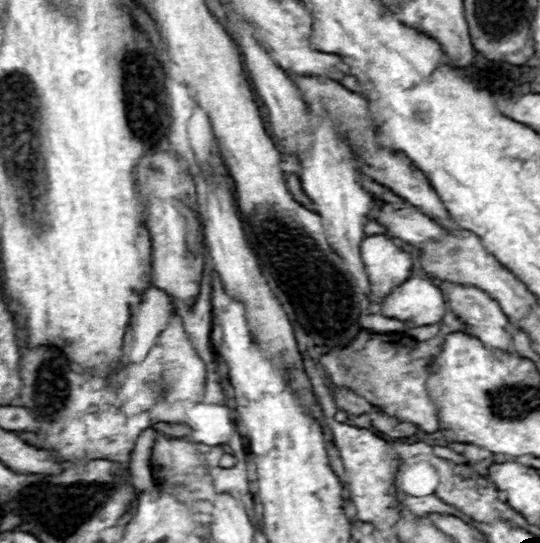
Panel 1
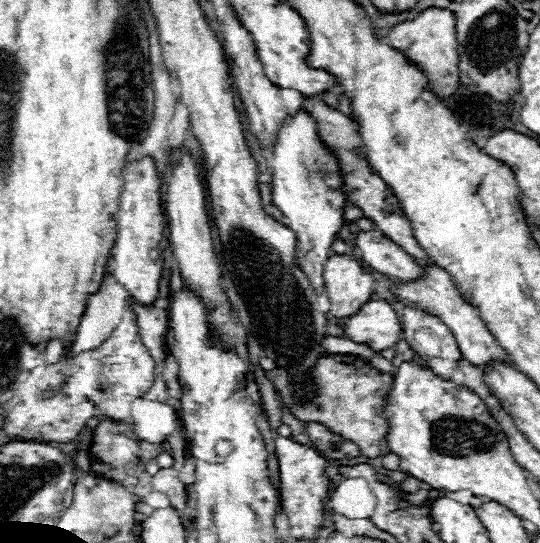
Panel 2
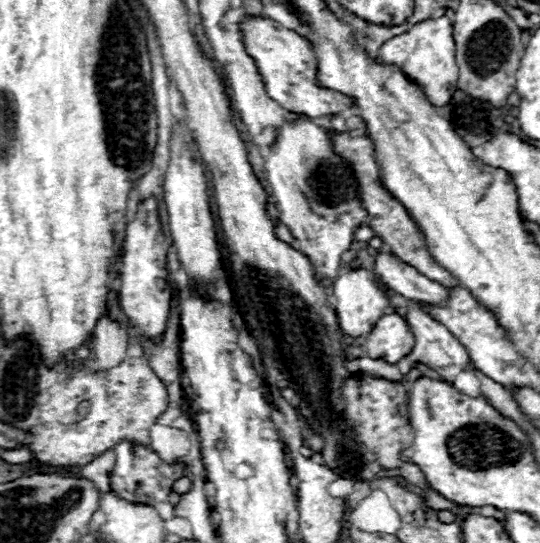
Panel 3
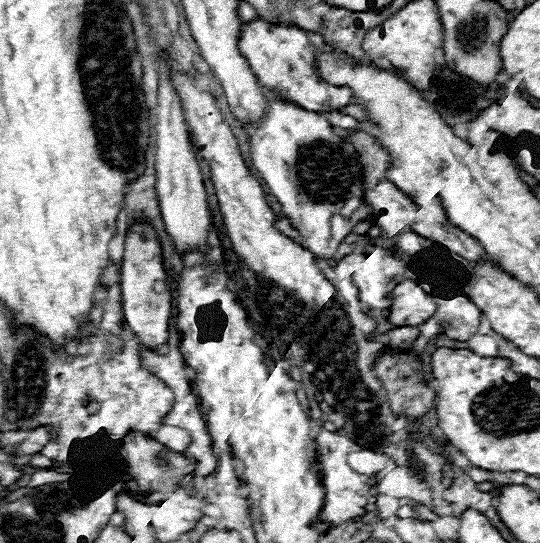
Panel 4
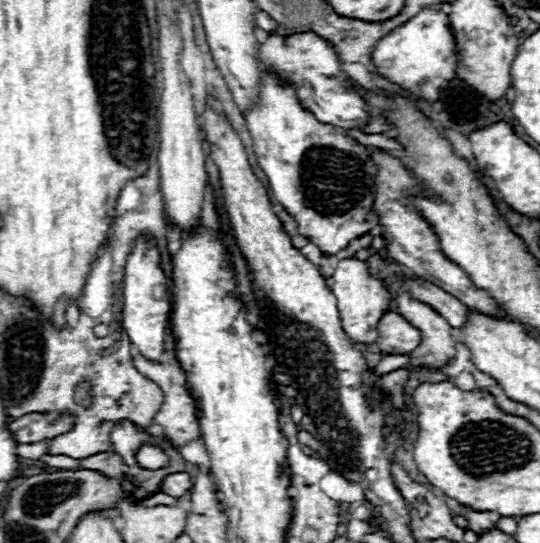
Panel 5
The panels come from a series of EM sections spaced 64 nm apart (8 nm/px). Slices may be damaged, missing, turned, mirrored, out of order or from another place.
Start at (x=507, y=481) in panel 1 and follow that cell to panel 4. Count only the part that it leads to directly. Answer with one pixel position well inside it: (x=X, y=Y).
(x=528, y=519)

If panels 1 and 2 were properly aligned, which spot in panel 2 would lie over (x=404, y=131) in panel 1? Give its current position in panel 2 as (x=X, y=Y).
(x=381, y=155)

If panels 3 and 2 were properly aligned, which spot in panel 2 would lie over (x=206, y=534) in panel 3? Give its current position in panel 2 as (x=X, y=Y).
(x=184, y=509)

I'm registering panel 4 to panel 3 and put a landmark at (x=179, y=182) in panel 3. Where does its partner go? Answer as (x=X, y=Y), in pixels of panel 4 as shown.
(x=174, y=181)

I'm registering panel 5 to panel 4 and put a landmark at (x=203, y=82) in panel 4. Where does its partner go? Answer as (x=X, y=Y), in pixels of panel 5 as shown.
(x=214, y=84)

